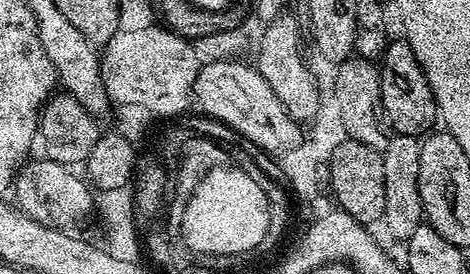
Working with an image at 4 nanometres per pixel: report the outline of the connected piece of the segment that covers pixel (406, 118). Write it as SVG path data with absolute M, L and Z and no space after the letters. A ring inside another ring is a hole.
M403 38L393 39L385 50L378 64L381 82L381 104L384 107L385 118L391 131L398 136L423 137L433 131L437 123L438 113L436 99L430 90L430 82L418 66L418 58L414 58L414 50L410 50L408 41Z

